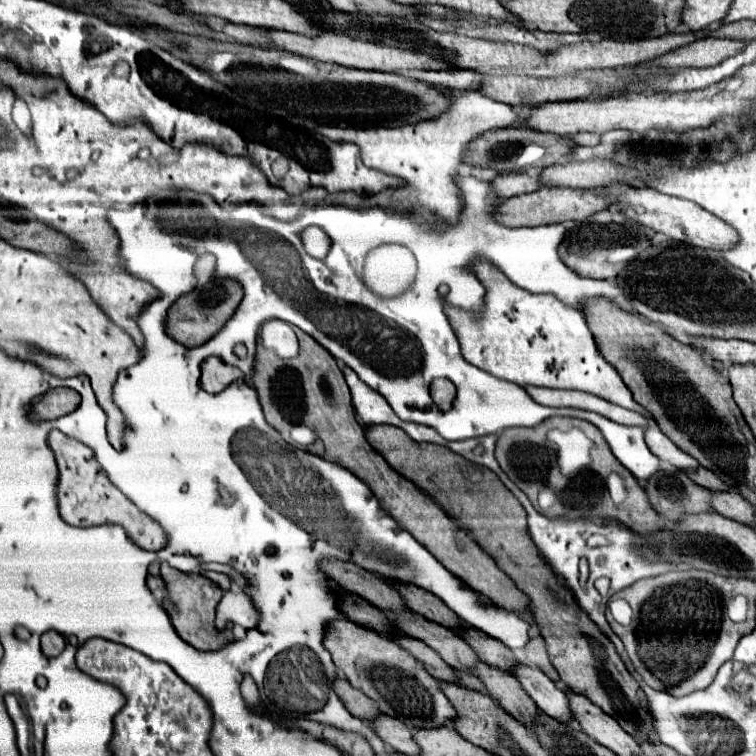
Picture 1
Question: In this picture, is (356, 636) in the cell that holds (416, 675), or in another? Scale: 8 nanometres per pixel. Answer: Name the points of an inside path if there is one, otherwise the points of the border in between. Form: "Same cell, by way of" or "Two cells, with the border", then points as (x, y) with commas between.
Same cell, by way of (386, 658)

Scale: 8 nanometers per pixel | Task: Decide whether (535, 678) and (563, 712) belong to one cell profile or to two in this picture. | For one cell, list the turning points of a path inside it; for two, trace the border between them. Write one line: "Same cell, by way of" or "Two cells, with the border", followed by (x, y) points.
Same cell, by way of (550, 693)

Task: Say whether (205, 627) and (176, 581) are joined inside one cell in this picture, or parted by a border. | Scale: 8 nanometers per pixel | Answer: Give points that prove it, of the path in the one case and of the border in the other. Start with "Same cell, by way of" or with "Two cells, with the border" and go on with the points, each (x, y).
Same cell, by way of (198, 602)

